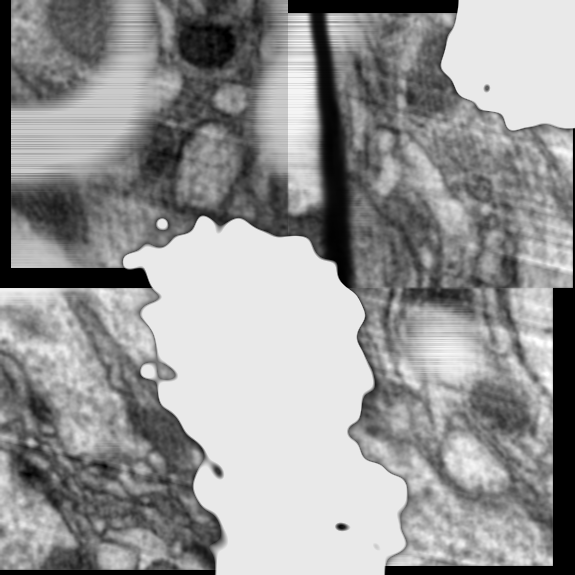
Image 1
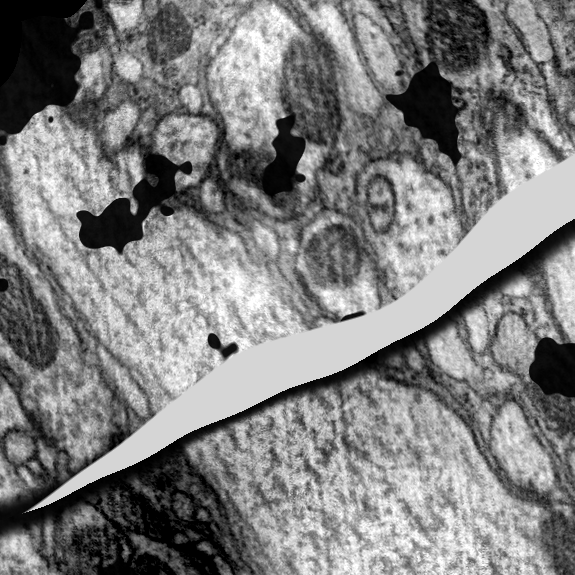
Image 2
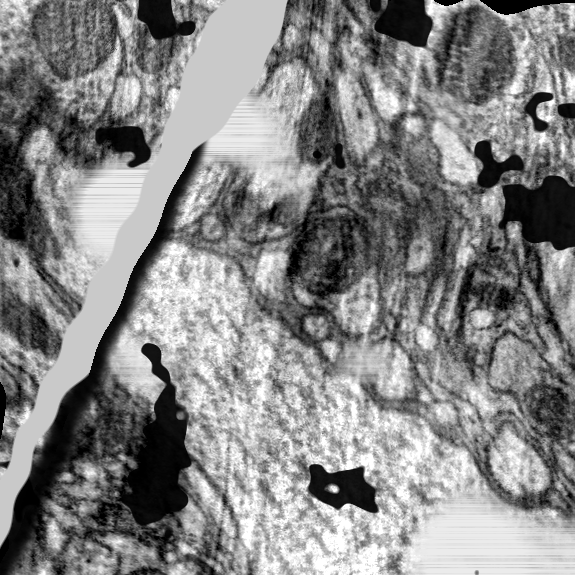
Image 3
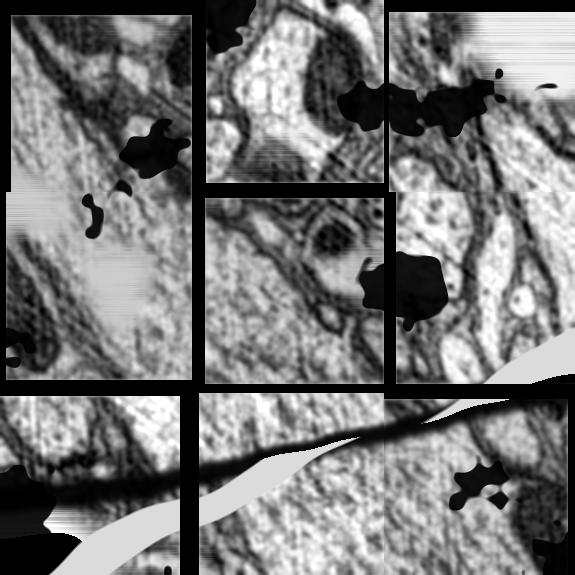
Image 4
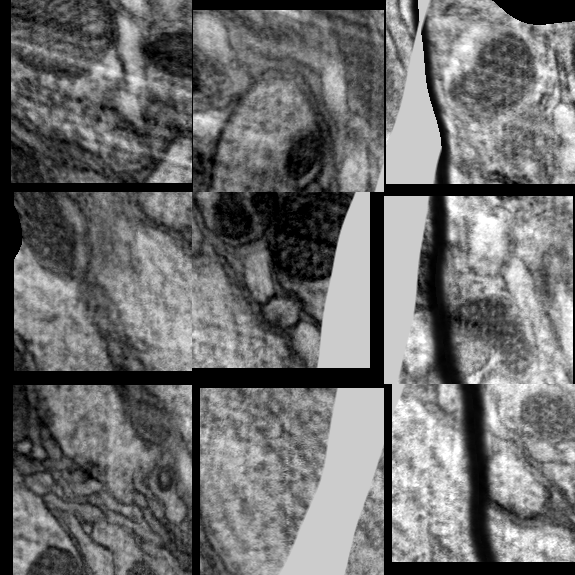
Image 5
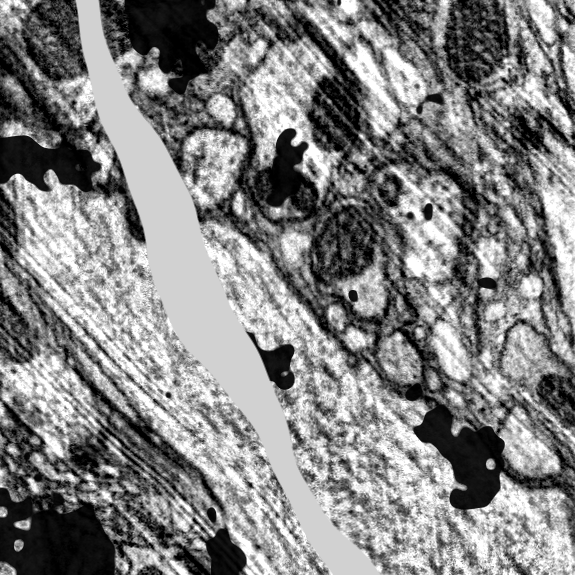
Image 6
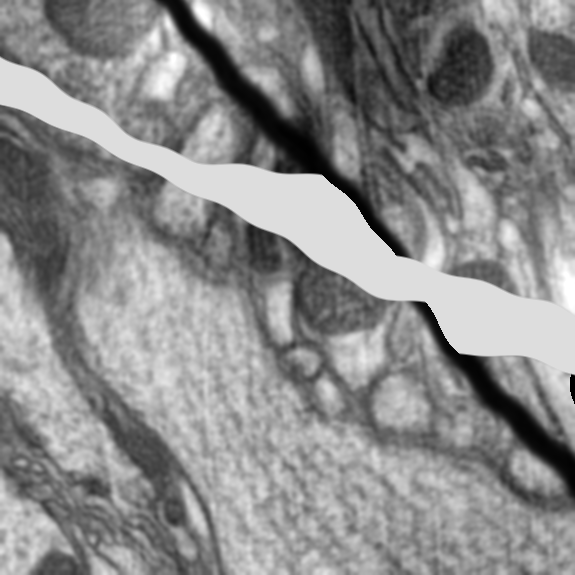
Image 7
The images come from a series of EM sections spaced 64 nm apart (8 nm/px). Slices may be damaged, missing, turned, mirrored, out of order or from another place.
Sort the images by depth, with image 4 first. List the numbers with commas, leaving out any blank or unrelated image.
4, 2, 6, 3, 1, 7, 5

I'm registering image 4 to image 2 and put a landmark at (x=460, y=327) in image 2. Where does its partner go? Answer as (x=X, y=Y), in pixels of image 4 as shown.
(x=472, y=352)

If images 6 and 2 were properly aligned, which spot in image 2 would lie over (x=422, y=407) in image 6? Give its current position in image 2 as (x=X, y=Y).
(x=409, y=406)

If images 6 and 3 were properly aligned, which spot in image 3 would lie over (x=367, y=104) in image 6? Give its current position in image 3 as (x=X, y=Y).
(x=348, y=108)

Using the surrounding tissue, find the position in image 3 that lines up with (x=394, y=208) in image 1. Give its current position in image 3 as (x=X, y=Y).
(x=431, y=198)

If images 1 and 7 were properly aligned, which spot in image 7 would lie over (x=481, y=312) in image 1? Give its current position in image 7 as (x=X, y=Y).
(x=496, y=361)

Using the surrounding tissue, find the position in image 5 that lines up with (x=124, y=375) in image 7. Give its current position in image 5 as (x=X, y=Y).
(x=145, y=331)

